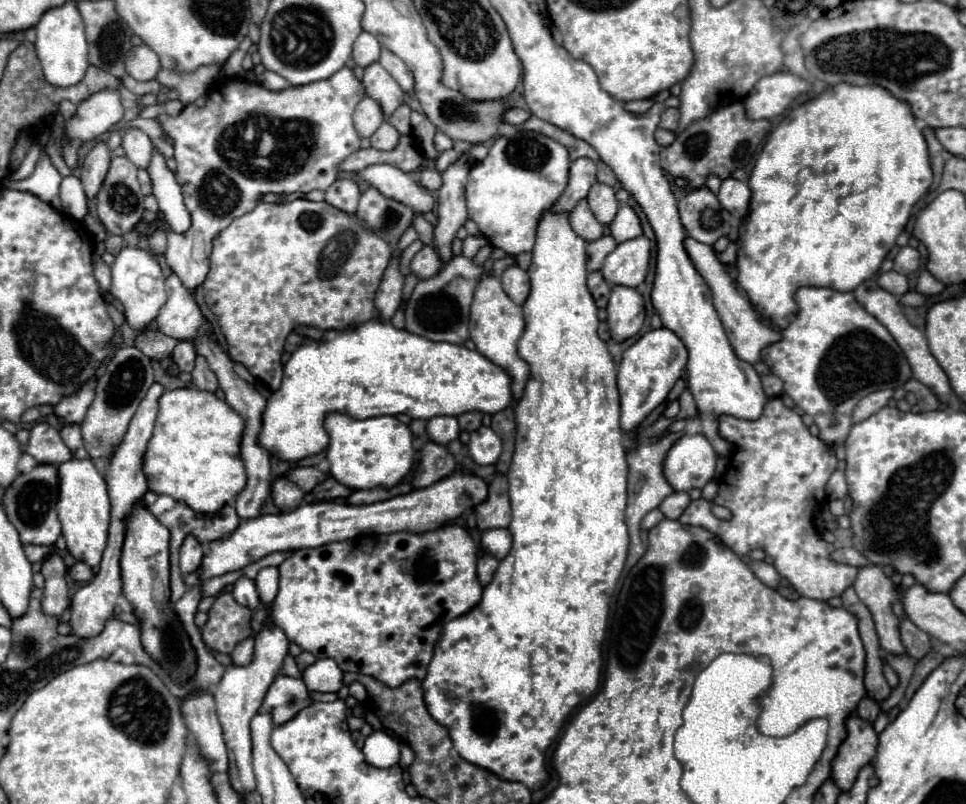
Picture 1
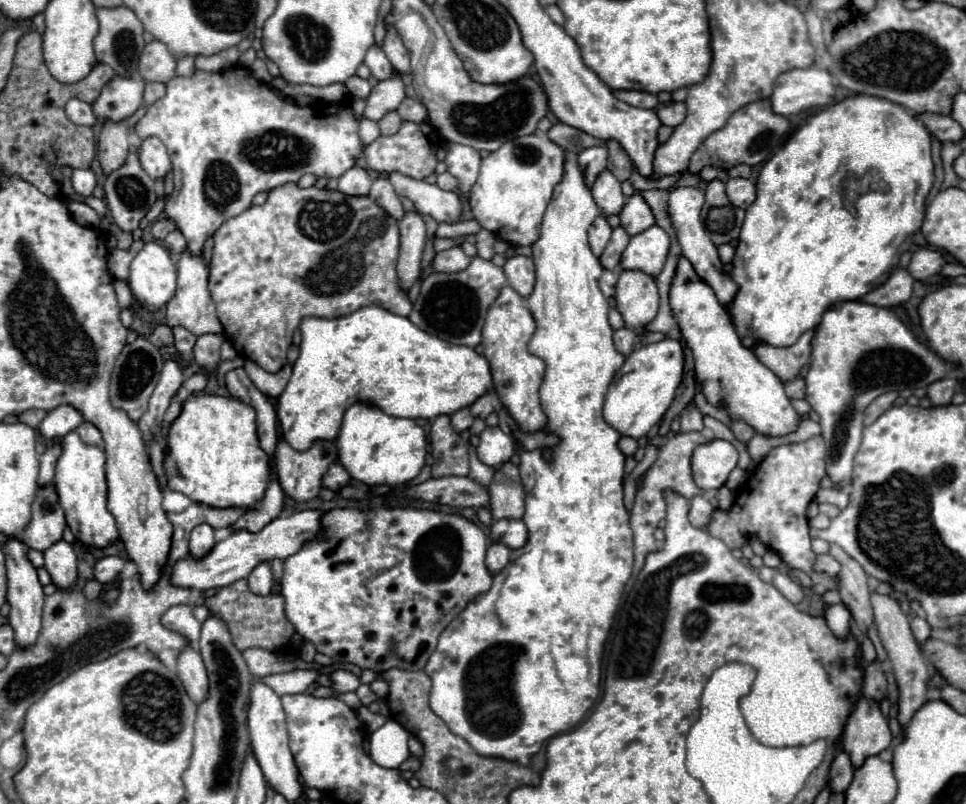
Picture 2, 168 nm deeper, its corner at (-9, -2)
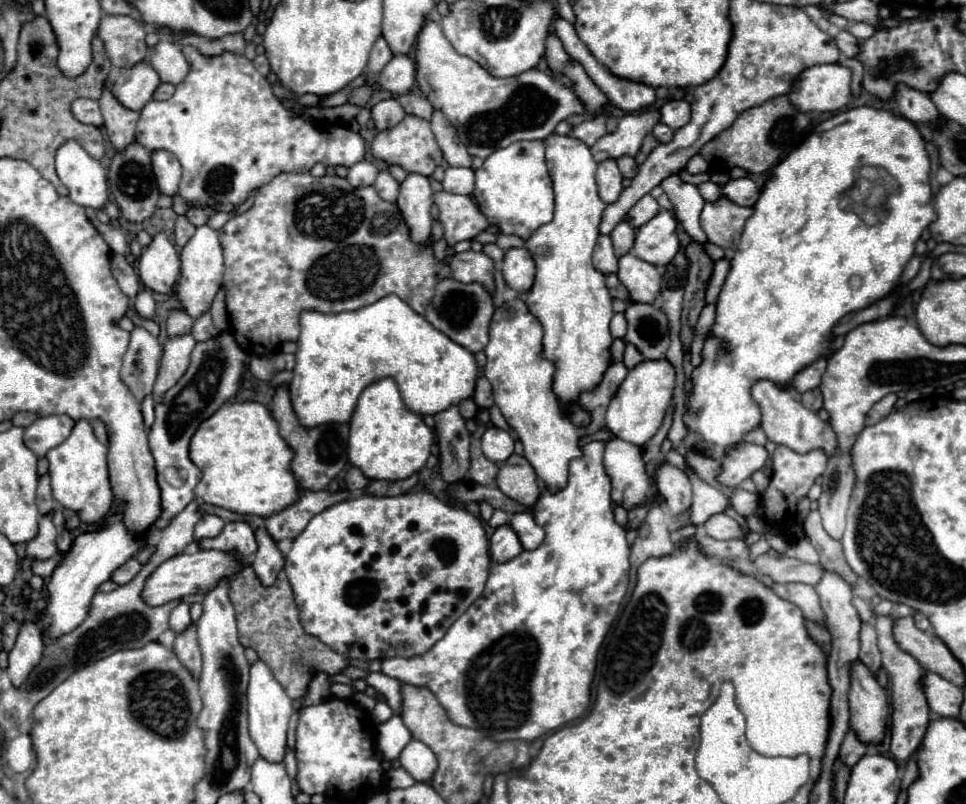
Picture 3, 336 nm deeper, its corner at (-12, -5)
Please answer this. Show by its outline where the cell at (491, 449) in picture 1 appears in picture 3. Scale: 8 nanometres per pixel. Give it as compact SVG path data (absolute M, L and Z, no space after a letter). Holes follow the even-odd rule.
M489 426L481 438L481 450L491 462L505 462L513 454L513 438L509 432Z

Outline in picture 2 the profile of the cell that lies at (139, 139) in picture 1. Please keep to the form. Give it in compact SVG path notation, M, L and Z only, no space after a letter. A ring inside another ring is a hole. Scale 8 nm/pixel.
M158 137L144 139L140 149L138 149L138 157L140 157L140 163L142 163L144 171L152 179L164 177L168 173L168 169L170 169L170 157L166 153L164 143Z

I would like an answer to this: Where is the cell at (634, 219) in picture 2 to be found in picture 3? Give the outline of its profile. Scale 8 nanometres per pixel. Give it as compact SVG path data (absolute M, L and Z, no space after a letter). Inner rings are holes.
M645 194L631 210L629 210L629 224L639 228L643 226L647 220L651 220L651 216L655 216L655 212L659 212L659 204L655 202L655 198L651 194Z

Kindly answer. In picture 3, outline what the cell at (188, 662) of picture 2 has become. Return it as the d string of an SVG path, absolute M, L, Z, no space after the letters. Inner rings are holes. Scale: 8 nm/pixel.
M191 624L187 630L177 634L173 650L175 650L177 658L181 660L181 664L187 670L191 670L191 674L195 678L199 678L201 676L201 650L199 650L199 644L197 644L195 624Z

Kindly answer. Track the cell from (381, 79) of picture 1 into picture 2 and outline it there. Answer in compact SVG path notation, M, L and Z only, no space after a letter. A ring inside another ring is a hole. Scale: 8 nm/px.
M372 45L372 47L368 49L368 53L366 53L364 63L370 67L372 75L374 75L378 81L386 81L388 77L392 77L392 65L390 65L390 61L386 59L386 55L384 55L384 51L382 51L380 47Z

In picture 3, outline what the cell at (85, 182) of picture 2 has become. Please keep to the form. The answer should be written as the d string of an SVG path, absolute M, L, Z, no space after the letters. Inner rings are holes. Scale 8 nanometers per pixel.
M65 140L55 154L55 170L63 186L69 190L69 198L85 208L93 210L103 210L109 202L109 186L107 186L107 174L99 160L91 158L87 150L77 142L77 140Z

